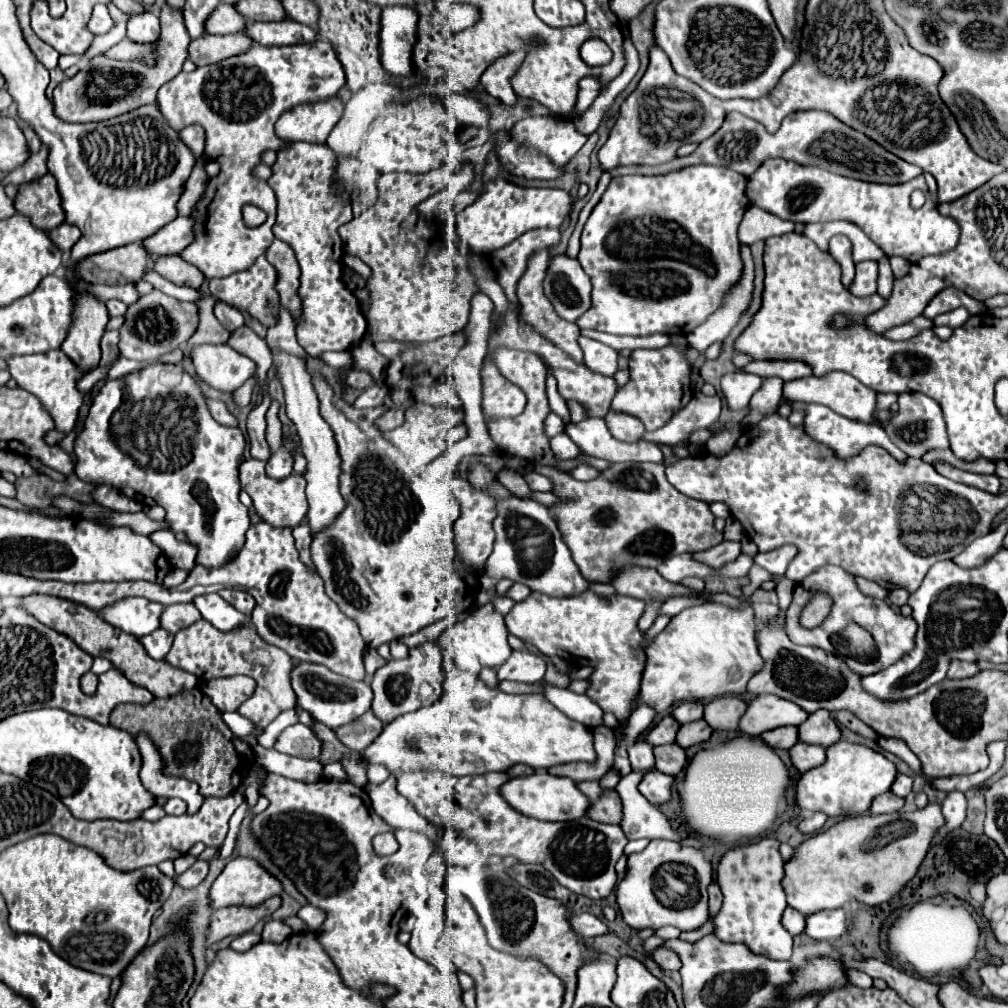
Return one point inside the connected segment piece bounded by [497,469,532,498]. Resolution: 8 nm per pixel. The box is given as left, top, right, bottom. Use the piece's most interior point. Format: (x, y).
(514, 482)

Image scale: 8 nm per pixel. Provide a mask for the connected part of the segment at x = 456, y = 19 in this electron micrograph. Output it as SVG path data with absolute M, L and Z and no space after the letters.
M452 4L452 8L448 10L448 28L450 28L450 34L456 36L456 44L458 44L458 30L464 30L464 28L476 24L478 18L480 16L474 6Z

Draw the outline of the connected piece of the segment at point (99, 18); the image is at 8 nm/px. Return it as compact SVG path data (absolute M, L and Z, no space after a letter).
M96 4L94 14L92 14L90 22L88 22L88 30L90 30L94 36L98 36L98 34L110 32L110 30L114 28L114 24L116 24L116 22L114 22L112 16L108 14L106 4Z

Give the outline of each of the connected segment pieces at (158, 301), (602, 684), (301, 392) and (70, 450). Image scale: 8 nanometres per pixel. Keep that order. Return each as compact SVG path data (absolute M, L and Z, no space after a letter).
M152 290L148 296L136 300L136 304L128 306L124 316L124 324L120 326L120 356L140 360L140 362L156 362L160 356L182 346L198 326L198 314L194 302L178 302L158 290Z
M588 590L584 596L552 598L532 592L506 614L506 628L520 640L532 642L546 656L560 656L564 660L582 656L594 668L586 696L604 712L614 712L618 720L624 720L634 710L634 698L640 692L644 670L644 652L640 650L642 632L636 626L642 612L642 600L620 594L602 598Z
M272 352L274 364L278 366L278 378L284 386L284 398L286 398L286 414L288 418L296 424L296 430L300 434L302 446L304 446L304 456L308 460L306 466L306 498L308 498L308 520L312 532L318 532L326 528L346 506L344 498L338 492L338 474L340 474L340 456L336 450L334 434L330 426L324 422L324 418L318 412L318 396L316 390L312 388L312 378L306 372L304 360L288 354L278 354Z
M74 430L70 432L70 434L67 434L60 442L58 442L58 446L65 450L72 458L74 466L76 466L77 463L77 457L74 453L74 440L76 438L76 433Z

